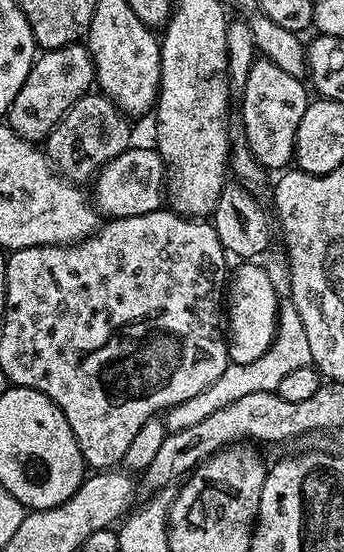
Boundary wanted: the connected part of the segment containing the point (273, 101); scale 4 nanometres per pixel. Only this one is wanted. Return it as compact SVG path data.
M264 58L256 59L254 66L249 70L249 78L241 89L241 130L247 136L249 150L257 158L257 162L261 162L263 168L283 170L295 159L297 126L301 126L301 118L309 103L309 92L305 84L303 89L303 84L302 79L285 73L279 66Z

